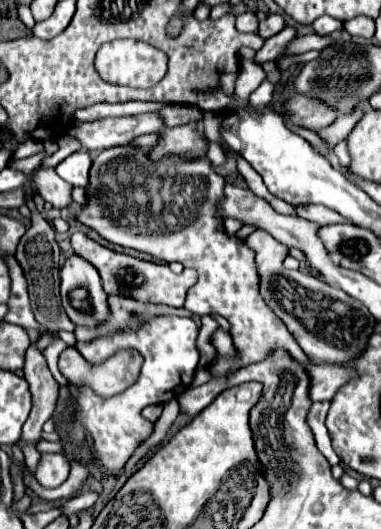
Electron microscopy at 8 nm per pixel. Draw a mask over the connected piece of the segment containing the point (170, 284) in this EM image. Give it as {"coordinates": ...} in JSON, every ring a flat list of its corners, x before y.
{"coordinates":[[84,233,72,235,72,247,74,247,76,255,80,255,82,259,88,259,98,269,102,283,104,283,104,291,108,295,124,295,124,297,132,297,132,299,144,301,144,303,184,307,186,293,198,279,196,271,192,271,192,269,184,269,180,275,176,275,164,263,150,263,150,261,142,261,142,259,130,257,130,255,120,255,112,249,106,249,106,247,94,243]]}

